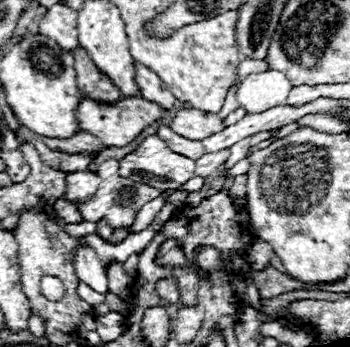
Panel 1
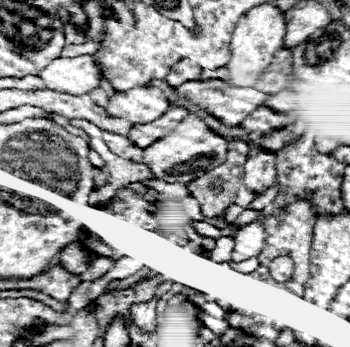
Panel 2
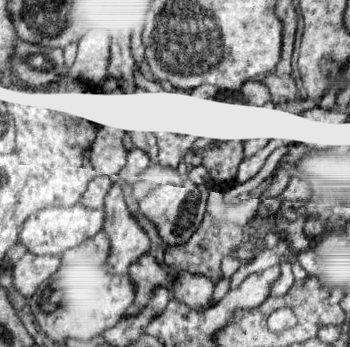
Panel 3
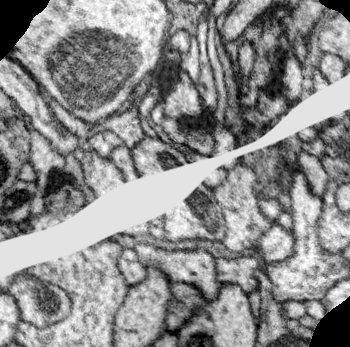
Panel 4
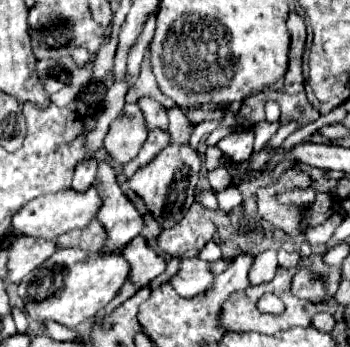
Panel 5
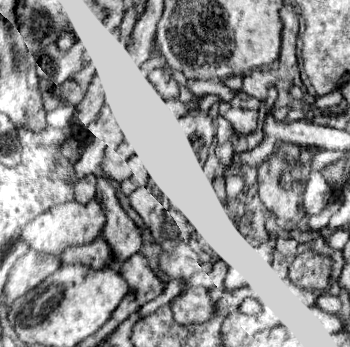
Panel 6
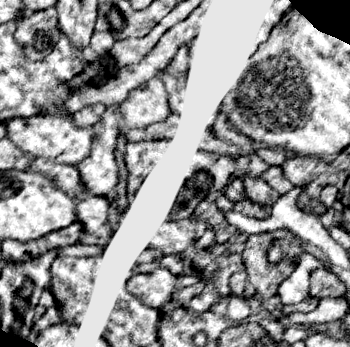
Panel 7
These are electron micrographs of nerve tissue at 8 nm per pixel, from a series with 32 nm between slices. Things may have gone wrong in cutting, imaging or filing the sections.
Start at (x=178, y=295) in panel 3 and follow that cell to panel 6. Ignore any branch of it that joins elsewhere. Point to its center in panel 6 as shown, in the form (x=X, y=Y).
(x=196, y=307)

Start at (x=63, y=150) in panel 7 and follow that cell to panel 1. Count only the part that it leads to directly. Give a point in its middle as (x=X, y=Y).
(x=100, y=28)

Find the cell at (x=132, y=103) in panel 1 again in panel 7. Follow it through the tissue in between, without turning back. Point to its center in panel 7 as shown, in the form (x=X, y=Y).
(x=98, y=173)

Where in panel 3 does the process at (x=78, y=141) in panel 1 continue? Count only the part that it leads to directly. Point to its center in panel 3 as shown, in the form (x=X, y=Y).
(x=147, y=274)

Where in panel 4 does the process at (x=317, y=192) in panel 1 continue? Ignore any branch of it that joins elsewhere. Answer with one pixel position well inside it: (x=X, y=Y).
(x=98, y=39)

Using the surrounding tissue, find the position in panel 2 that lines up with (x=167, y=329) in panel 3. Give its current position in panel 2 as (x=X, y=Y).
(x=305, y=152)

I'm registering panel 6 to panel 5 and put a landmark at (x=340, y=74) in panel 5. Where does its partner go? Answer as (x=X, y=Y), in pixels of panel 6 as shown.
(x=334, y=64)

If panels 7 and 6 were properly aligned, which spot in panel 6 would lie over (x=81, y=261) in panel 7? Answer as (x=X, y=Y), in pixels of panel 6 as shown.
(x=152, y=318)

